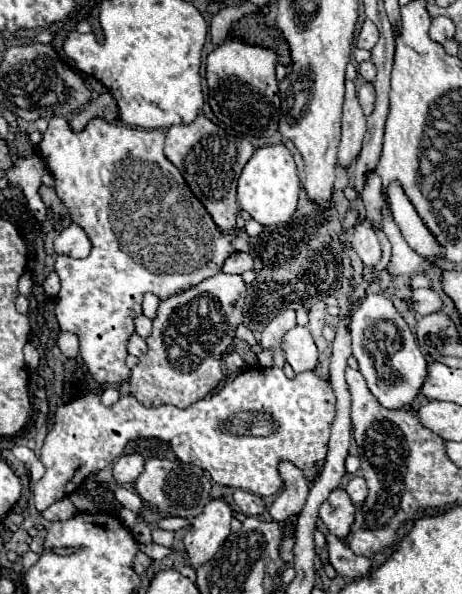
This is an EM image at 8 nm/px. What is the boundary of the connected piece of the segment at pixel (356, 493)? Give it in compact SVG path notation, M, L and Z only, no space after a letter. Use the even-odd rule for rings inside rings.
M351 475L347 485L345 485L345 491L349 493L349 497L351 497L351 501L355 505L361 505L365 501L365 497L367 497L367 483L365 483L365 479L361 475Z

